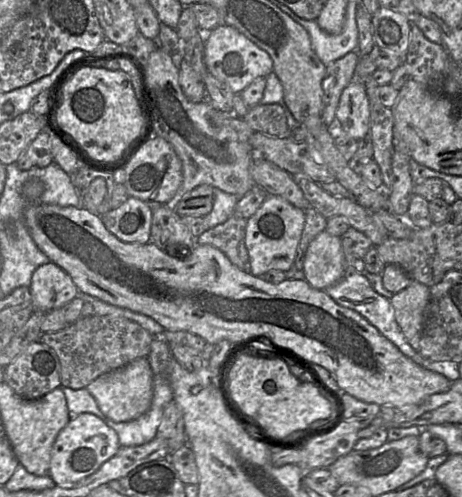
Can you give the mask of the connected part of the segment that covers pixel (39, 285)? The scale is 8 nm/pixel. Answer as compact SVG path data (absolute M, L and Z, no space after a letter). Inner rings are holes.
M50 261L34 271L30 292L35 310L48 312L61 309L79 290L70 275Z

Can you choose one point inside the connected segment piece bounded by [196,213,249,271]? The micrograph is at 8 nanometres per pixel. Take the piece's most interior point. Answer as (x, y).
(226, 237)

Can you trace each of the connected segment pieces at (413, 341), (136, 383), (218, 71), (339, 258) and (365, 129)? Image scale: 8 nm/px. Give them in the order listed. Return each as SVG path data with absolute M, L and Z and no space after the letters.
M416 280L398 293L390 302L395 319L407 342L417 351L430 301L430 287Z
M139 358L102 374L90 382L86 389L107 418L114 422L127 422L137 419L149 410L153 397L153 377L148 359Z
M221 24L205 35L204 62L216 78L228 85L233 94L240 94L256 78L266 78L273 71L270 55L260 49L236 28Z
M322 231L310 242L305 252L304 279L313 288L326 290L343 277L345 269L341 238Z
M354 78L342 91L335 118L340 122L341 129L356 140L361 140L370 131L369 98L362 80Z

